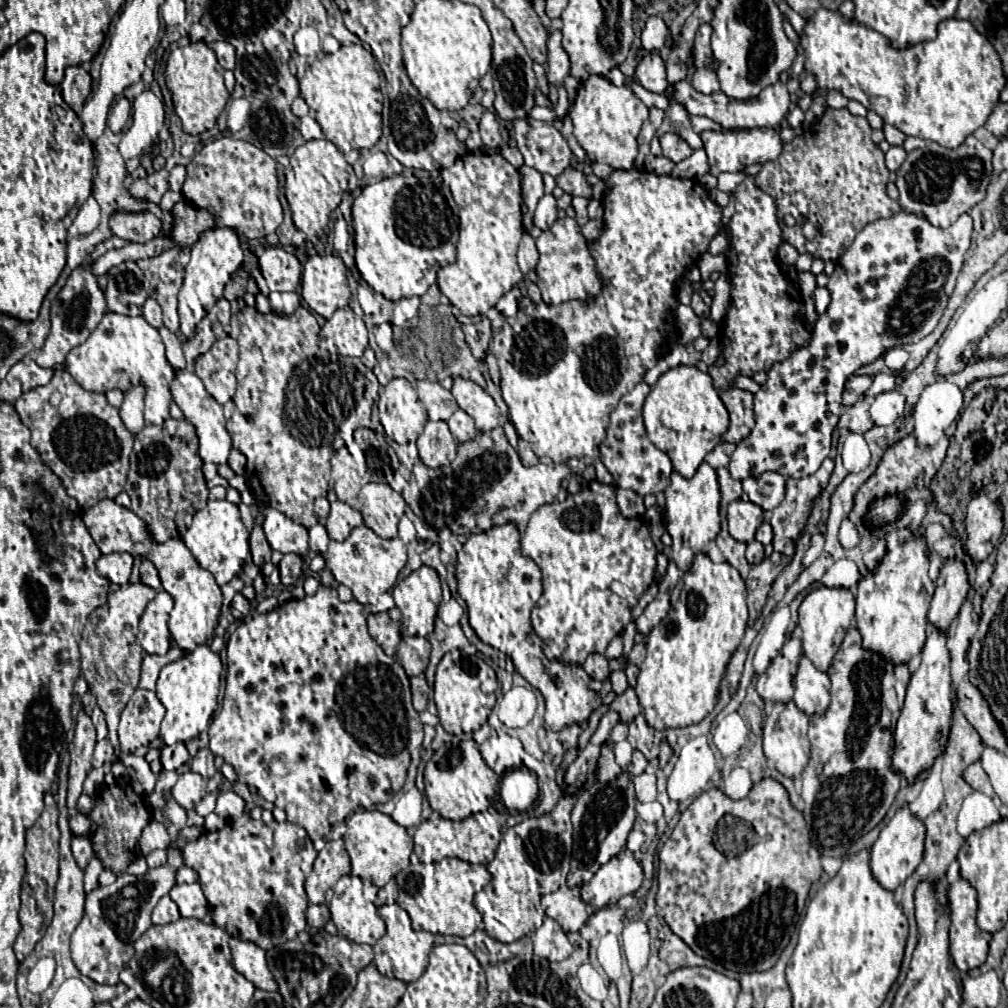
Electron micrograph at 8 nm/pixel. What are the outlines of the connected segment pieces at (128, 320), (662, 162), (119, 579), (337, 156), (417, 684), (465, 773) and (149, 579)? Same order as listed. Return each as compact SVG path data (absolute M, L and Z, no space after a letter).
M112 311L104 313L102 321L90 333L90 337L66 355L64 369L74 377L80 387L96 393L106 393L110 389L120 389L126 393L128 389L142 385L146 389L146 425L162 425L170 417L168 407L174 401L170 393L170 383L176 371L164 355L164 343L158 335L158 329L148 325L142 315L128 317Z
M664 156L655 157L653 161L654 172L658 175L669 175L674 166L675 164Z
M110 553L102 555L96 561L96 571L110 579L116 585L126 585L132 571L132 555L130 553Z
M326 139L306 141L290 159L290 171L285 173L285 196L290 203L294 225L304 231L312 243L316 243L324 235L330 213L342 201L344 185L348 185L347 167L344 155L334 147L334 143L330 145Z
M412 677L412 701L414 701L414 709L416 711L424 711L428 705L428 695L430 695L430 687L426 683L424 677Z
M474 739L452 741L450 747L442 747L438 753L434 753L434 757L426 763L424 783L430 807L438 811L444 819L460 821L468 815L490 813L498 821L491 812L490 799L498 793L500 777L486 765Z
M144 559L142 565L140 565L140 579L142 579L142 583L154 587L156 591L162 589L162 585L160 585L160 577L158 577L158 571L156 571L156 567L152 565L152 561L148 561L148 559Z

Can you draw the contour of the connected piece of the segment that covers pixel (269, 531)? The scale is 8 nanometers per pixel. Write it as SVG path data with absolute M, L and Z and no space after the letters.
M262 507L262 529L266 533L266 539L274 551L280 553L296 553L296 555L306 555L308 553L308 531L306 527L294 523L290 517L284 513L272 509L272 507Z

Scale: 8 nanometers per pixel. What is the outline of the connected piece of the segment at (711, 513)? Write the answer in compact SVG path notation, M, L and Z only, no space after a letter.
M702 463L692 479L684 479L674 471L670 475L670 485L664 493L666 493L666 531L672 537L672 561L682 571L688 571L692 567L694 555L708 553L708 543L716 539L716 535L720 533L720 515L718 515L720 489L716 471L708 463Z

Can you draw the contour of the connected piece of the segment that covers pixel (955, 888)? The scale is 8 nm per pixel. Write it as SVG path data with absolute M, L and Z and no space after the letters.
M964 879L948 887L950 903L950 955L960 973L980 967L988 955L988 941L976 925L976 891Z

